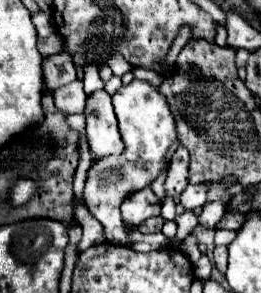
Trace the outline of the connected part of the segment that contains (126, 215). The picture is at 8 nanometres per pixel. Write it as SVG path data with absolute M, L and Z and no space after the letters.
M151 188L131 194L121 206L123 222L129 222L129 224L141 224L147 218L159 216L159 214L161 214L161 200L153 194Z

